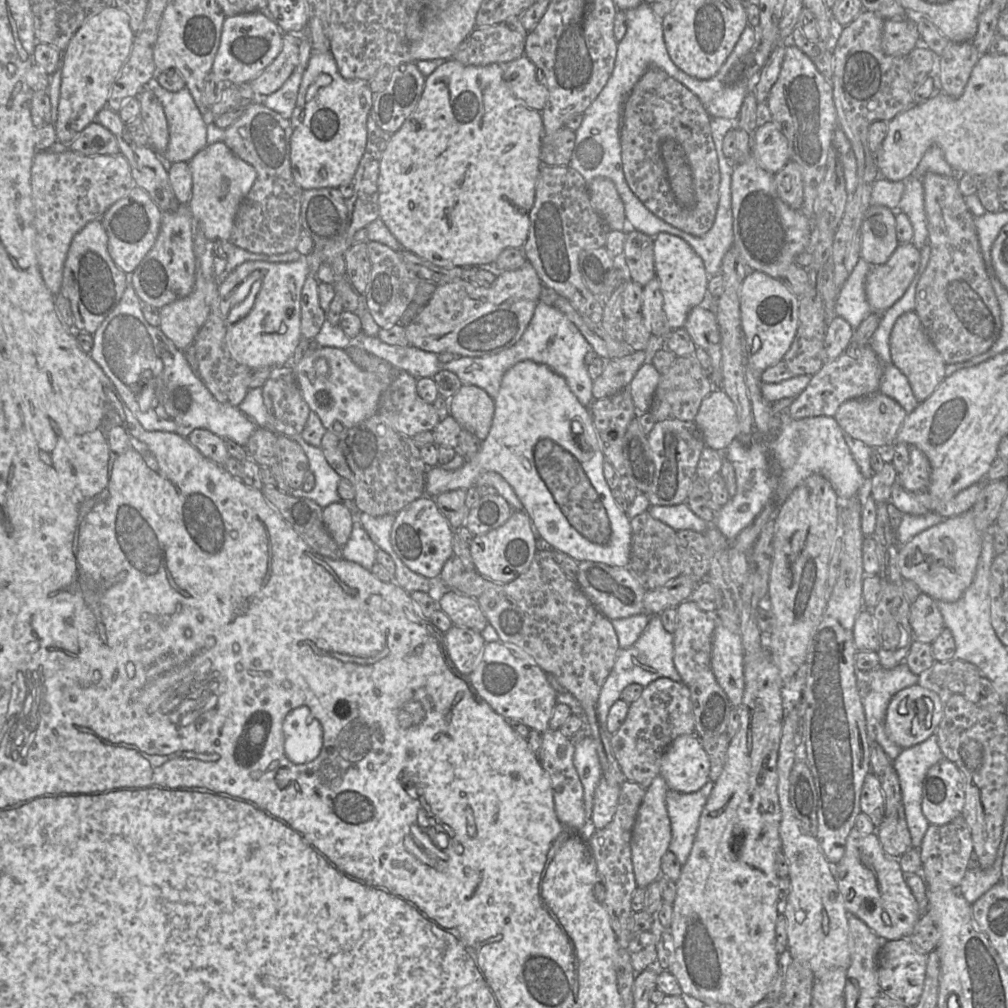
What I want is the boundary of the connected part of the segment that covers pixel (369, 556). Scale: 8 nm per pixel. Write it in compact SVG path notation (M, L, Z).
M362 512L353 515L352 532L348 542L342 547L342 559L369 571L376 563L378 548L362 526L360 513Z

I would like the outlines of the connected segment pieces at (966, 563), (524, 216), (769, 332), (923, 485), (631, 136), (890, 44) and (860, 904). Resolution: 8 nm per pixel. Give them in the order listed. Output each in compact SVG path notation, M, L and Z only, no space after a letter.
M970 510L944 519L942 522L915 535L909 542L898 548L898 566L903 579L916 584L919 590L935 601L956 602L971 585L982 547L982 533L974 524Z
M454 59L445 60L425 79L424 90L415 110L402 126L391 134L382 154L378 176L379 218L402 246L443 268L492 267L499 254L506 248L522 248L528 238L530 211L535 200L536 183L542 165L540 160L543 122L541 112L529 108L510 92L504 77L503 65L466 66Z
M759 271L748 272L740 288L740 319L746 363L758 373L778 363L790 348L797 332L798 310L799 298L779 279Z
M910 446L910 460L907 468L898 475L897 481L912 493L924 493L930 485L931 465L925 453L916 446Z
M649 67L624 102L620 143L626 182L650 212L692 236L703 236L711 229L719 201L720 172L710 116L693 92L661 68Z
M909 18L886 20L882 35L885 54L907 57L921 43L916 24Z
M854 827L846 840L842 859L833 865L834 877L842 902L883 941L908 937L920 919L920 910L904 879L899 859L885 853L876 833L862 834Z

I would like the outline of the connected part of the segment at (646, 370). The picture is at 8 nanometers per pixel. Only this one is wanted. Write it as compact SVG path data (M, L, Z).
M645 362L629 383L637 414L649 411L660 376L661 374L650 362Z

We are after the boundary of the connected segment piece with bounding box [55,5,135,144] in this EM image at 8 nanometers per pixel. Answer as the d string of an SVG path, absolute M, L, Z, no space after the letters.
M115 5L105 8L99 14L86 21L74 34L61 55L62 79L58 114L55 123L57 141L70 144L89 124L96 121L98 112L107 106L111 88L127 61L135 38L131 30L129 16Z

